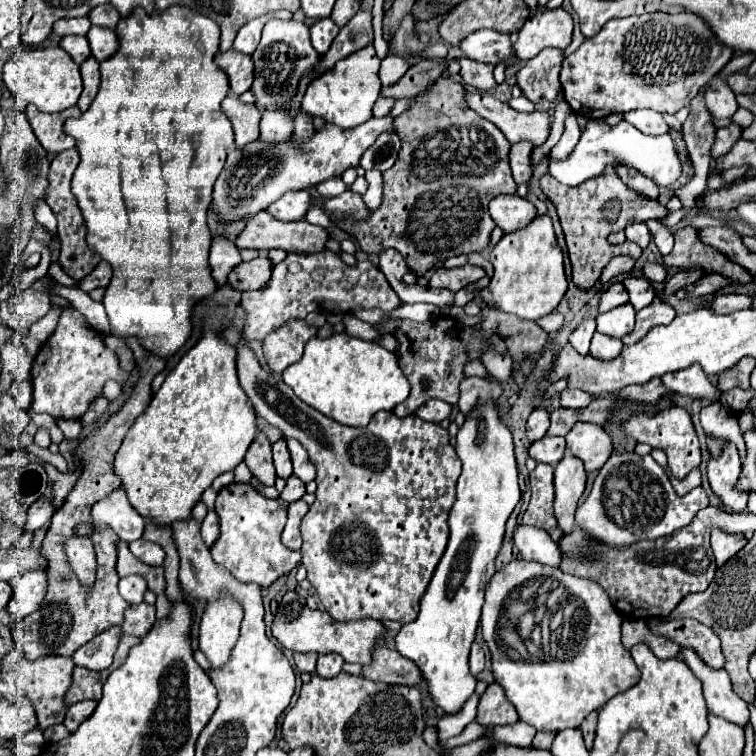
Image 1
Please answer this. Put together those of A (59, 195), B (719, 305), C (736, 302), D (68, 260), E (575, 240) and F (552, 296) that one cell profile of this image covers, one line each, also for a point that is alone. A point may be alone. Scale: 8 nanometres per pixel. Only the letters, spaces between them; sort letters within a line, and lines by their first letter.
A D
B C
E
F

